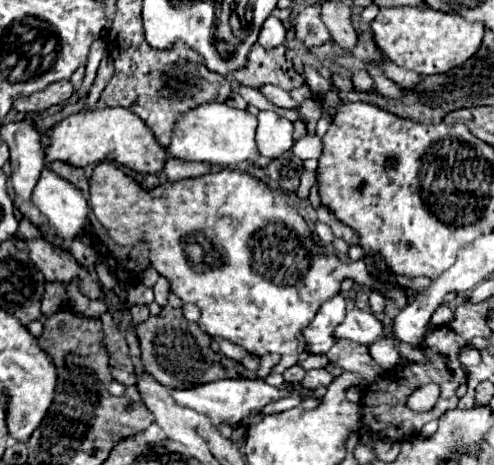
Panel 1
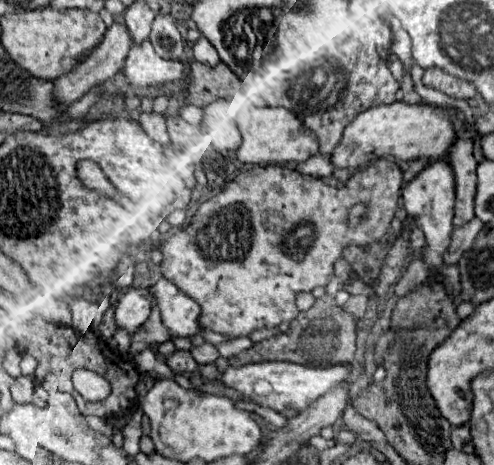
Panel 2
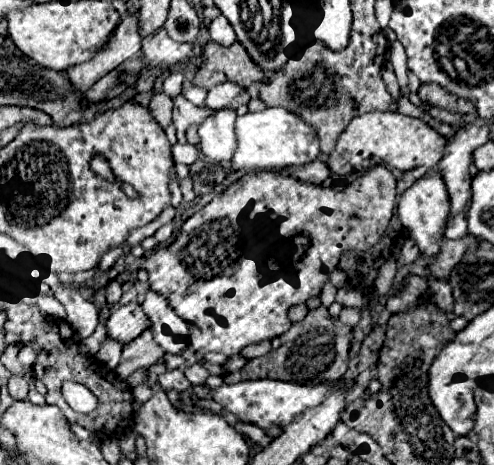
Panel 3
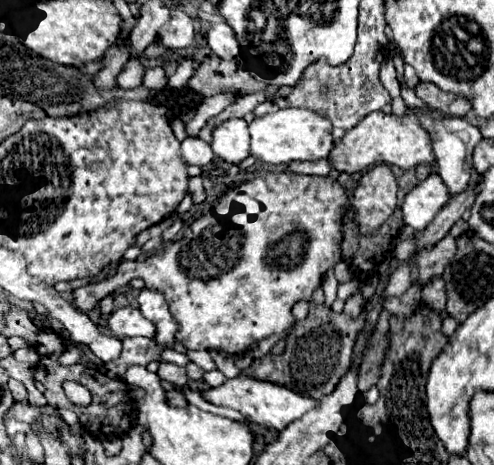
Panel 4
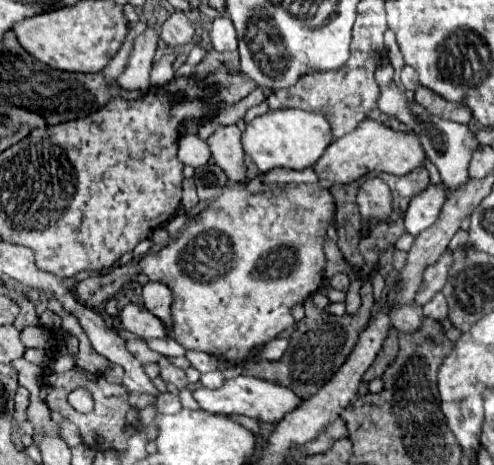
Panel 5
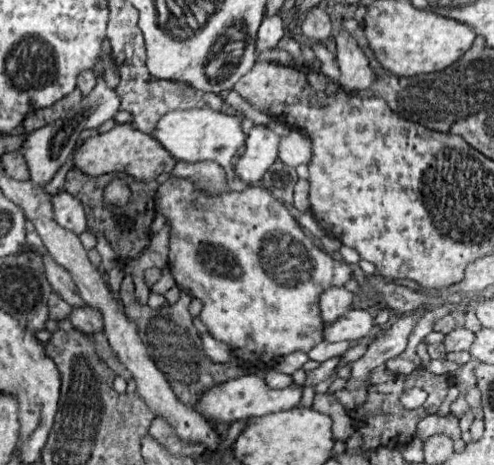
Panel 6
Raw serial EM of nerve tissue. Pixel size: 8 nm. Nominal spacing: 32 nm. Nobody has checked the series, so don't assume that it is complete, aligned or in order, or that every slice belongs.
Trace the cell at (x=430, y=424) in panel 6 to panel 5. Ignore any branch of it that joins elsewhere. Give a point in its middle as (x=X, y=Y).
(x=71, y=434)

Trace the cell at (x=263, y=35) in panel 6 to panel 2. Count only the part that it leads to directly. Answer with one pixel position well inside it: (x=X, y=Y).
(x=204, y=53)

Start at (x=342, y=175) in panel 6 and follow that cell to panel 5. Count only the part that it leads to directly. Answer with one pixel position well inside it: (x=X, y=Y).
(x=81, y=194)

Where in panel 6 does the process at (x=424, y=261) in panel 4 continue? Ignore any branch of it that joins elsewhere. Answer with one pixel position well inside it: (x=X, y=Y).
(x=57, y=276)

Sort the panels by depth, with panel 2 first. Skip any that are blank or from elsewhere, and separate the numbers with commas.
2, 3, 1, 4, 5, 6

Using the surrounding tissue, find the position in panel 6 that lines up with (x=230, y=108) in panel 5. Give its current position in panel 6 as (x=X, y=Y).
(x=261, y=105)

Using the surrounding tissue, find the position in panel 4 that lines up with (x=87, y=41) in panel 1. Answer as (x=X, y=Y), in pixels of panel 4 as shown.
(x=404, y=42)

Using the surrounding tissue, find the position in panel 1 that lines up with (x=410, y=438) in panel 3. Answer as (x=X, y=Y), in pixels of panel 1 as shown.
(x=75, y=441)

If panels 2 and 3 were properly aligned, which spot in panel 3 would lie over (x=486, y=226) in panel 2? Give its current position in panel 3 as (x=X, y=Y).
(x=479, y=237)

